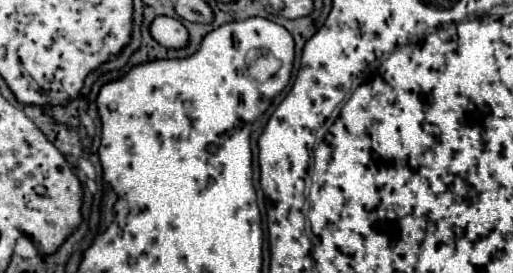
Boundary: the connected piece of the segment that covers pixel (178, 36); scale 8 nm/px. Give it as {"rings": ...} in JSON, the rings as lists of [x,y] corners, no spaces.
{"rings":[[[156,17],[150,25],[150,33],[166,49],[182,49],[188,45],[186,27],[172,17]]]}

